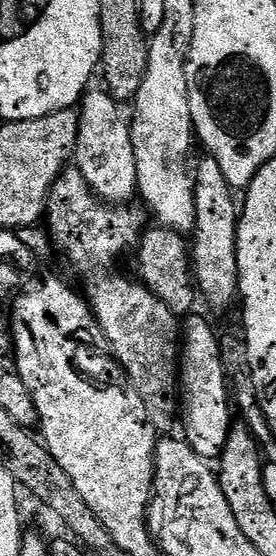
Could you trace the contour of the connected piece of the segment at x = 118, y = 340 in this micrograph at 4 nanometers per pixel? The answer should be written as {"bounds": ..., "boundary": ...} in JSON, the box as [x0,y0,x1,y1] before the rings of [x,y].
{"bounds":[44,167,180,435],"boundary":[[[67,167],[58,182],[50,188],[46,200],[44,225],[50,234],[55,250],[59,249],[72,264],[78,268],[82,281],[86,284],[84,296],[94,313],[94,320],[106,336],[106,344],[113,360],[122,364],[125,376],[144,399],[148,419],[159,434],[170,435],[180,421],[180,317],[172,312],[152,290],[133,276],[125,277],[122,273],[113,273],[114,260],[121,253],[137,250],[142,234],[147,228],[147,214],[141,208],[129,209],[126,203],[107,203],[95,195],[84,175],[76,167]]]}

